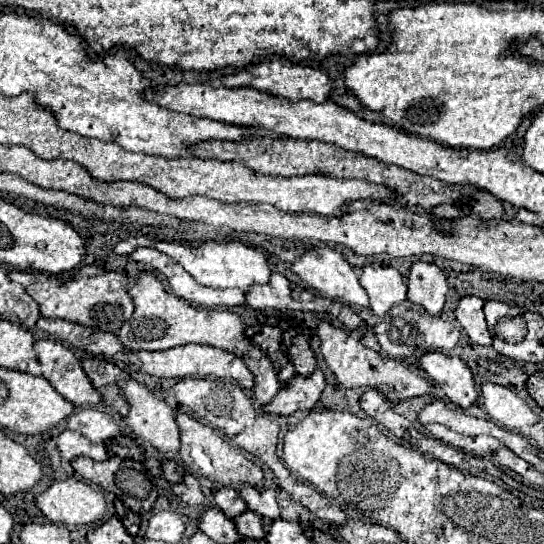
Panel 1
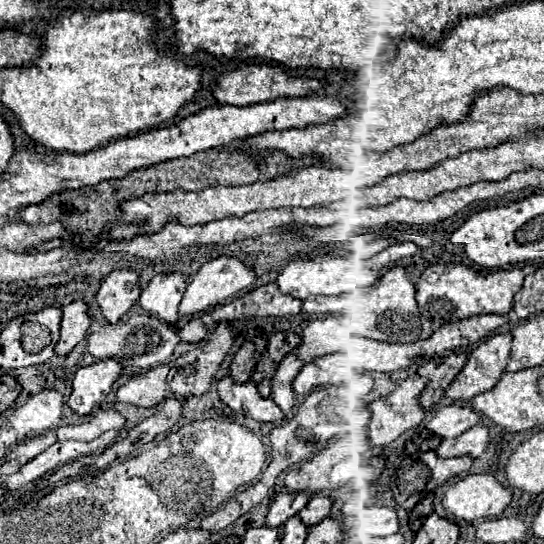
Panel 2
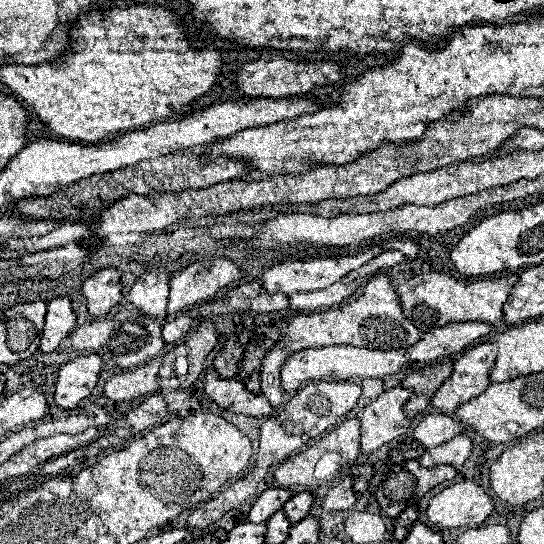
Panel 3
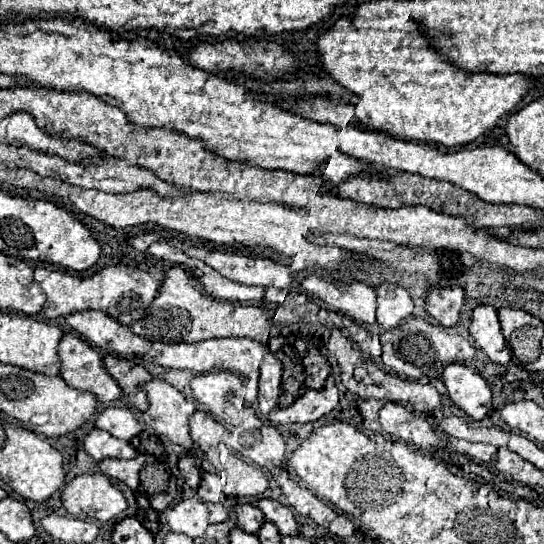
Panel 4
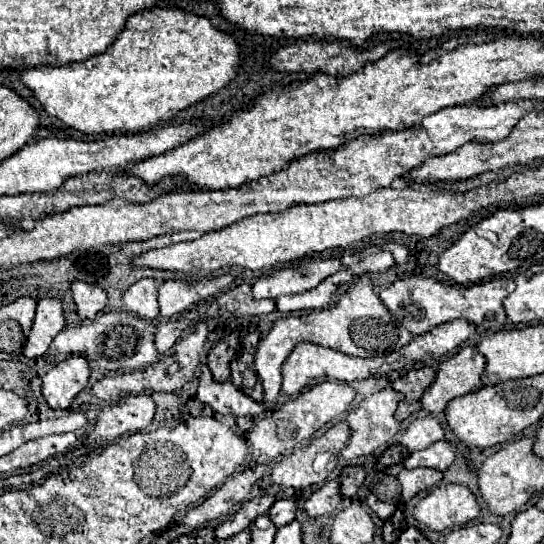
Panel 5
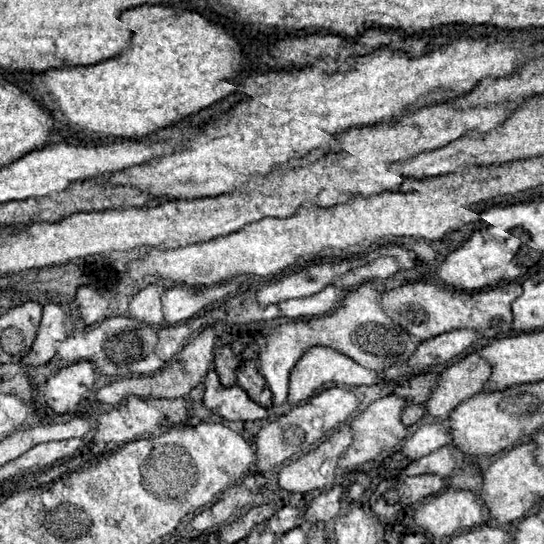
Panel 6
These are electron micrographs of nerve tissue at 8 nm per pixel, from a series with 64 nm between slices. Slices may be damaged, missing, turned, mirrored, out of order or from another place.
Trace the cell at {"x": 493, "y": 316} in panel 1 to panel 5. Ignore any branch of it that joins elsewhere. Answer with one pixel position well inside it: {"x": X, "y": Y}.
{"x": 23, "y": 310}

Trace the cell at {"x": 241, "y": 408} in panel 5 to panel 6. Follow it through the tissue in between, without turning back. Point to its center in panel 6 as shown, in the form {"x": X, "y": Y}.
{"x": 233, "y": 404}

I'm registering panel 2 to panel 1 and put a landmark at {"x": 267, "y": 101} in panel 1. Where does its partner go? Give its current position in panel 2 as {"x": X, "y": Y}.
{"x": 267, "y": 108}

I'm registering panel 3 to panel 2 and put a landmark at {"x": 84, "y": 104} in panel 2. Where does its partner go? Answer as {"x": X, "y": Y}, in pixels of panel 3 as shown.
{"x": 93, "y": 97}

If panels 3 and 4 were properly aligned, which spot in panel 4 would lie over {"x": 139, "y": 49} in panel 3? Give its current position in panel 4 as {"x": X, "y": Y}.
{"x": 400, "y": 58}

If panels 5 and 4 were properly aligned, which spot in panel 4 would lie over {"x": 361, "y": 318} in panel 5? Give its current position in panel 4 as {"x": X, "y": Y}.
{"x": 186, "y": 309}

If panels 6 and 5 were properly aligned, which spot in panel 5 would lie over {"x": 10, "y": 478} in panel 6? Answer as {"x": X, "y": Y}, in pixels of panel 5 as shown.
{"x": 2, "y": 473}

